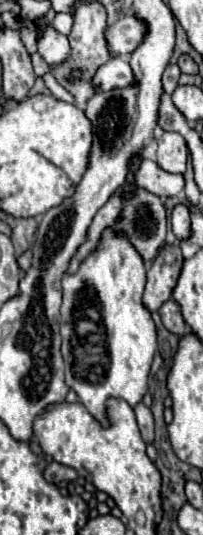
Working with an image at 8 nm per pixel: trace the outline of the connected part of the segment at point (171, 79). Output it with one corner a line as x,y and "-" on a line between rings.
168,65
164,75
162,75
162,89
166,93
174,93
174,89
178,87
178,77
180,77
180,67
178,65

